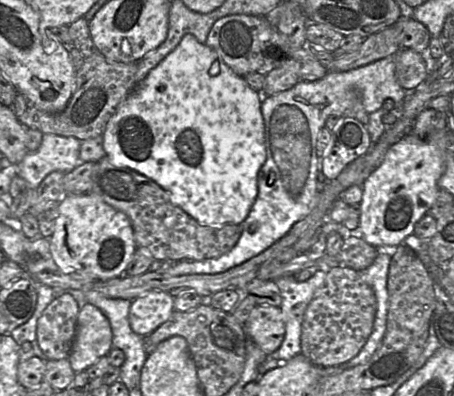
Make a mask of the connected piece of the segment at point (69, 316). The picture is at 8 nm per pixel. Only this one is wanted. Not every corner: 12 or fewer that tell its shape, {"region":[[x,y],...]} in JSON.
{"region":[[70,293],[51,301],[37,322],[47,360],[67,359],[80,305]]}

